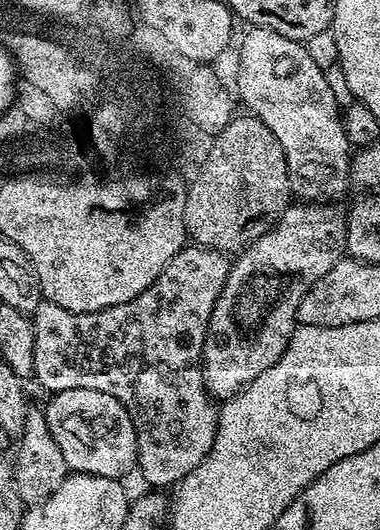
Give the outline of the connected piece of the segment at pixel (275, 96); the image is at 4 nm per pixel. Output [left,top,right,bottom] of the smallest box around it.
[235,28,351,202]

